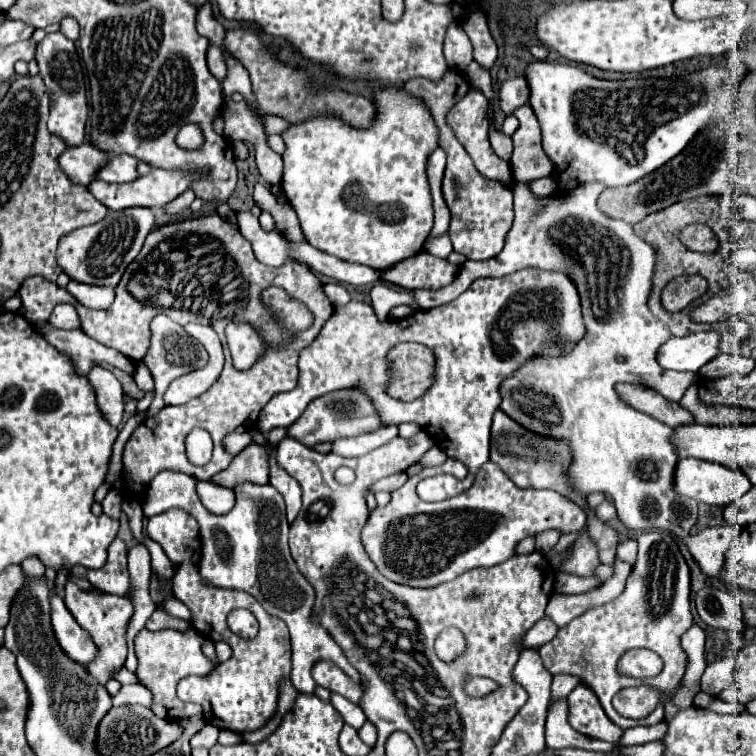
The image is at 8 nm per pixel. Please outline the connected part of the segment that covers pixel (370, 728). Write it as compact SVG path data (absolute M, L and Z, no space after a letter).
M366 722L362 728L360 728L360 736L362 740L372 748L376 744L376 726L372 722Z

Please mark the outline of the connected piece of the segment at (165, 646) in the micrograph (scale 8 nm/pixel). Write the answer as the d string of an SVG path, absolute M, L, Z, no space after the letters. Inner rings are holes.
M188 628L184 632L180 630L162 630L162 632L150 632L150 630L142 630L136 640L136 656L138 656L138 680L152 692L152 712L156 716L162 716L162 708L166 708L168 718L172 722L182 720L182 718L190 718L190 716L200 716L202 714L202 706L194 704L194 702L182 702L176 696L176 684L186 678L186 676L200 676L200 674L208 674L212 670L212 662L204 656L202 652L202 642L204 636L196 630L196 628Z

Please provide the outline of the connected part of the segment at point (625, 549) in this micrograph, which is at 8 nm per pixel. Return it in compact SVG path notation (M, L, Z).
M624 540L618 546L618 558L630 566L634 566L636 562L636 540Z

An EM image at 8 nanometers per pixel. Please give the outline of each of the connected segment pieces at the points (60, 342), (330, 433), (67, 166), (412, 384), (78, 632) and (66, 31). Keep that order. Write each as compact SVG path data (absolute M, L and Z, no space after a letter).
M48 326L44 332L44 338L58 348L58 352L70 356L72 364L78 368L80 374L86 374L90 366L96 360L104 360L114 368L120 368L122 372L134 376L136 374L136 362L126 358L124 354L116 352L114 348L108 348L100 342L94 342L94 338L86 336L82 330L58 330L54 326Z
M346 388L346 390L328 392L324 396L318 396L316 400L312 400L308 404L308 408L302 412L302 416L288 428L288 434L306 446L314 446L320 442L334 442L338 438L350 438L350 436L374 432L382 426L384 426L384 422L376 414L372 398L362 394L358 388Z
M82 144L78 148L66 148L60 156L60 164L72 184L90 186L96 172L108 162L108 158L108 152L102 152L92 144Z
M415 343L397 344L388 353L390 394L394 398L420 398L434 380L436 358L431 349Z
M52 594L50 604L52 604L52 626L58 636L58 642L62 644L62 650L66 650L68 656L72 660L78 660L80 664L92 662L98 654L92 636L78 626L78 622L74 620L74 616L70 614L60 596Z
M64 20L64 22L60 22L60 32L66 36L66 38L70 38L70 40L78 40L78 22L74 22L74 20Z

